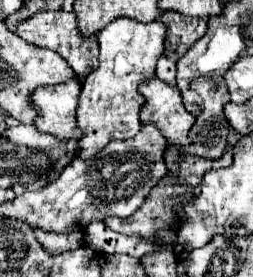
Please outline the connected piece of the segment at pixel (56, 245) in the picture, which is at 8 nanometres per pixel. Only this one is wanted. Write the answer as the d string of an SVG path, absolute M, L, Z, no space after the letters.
M36 229L36 239L40 245L44 245L44 249L52 251L52 253L62 253L62 251L72 251L76 247L84 245L84 233L82 231L74 231L74 233L46 233Z

